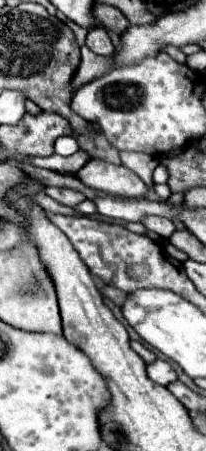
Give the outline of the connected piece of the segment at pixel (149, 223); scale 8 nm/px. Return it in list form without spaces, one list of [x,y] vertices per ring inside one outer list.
[[[148,215],[148,217],[142,219],[142,223],[144,223],[150,231],[158,233],[158,235],[164,237],[164,239],[168,239],[168,237],[172,235],[172,231],[176,229],[174,223],[172,223],[170,219],[166,219],[166,217],[158,217],[158,215]]]

